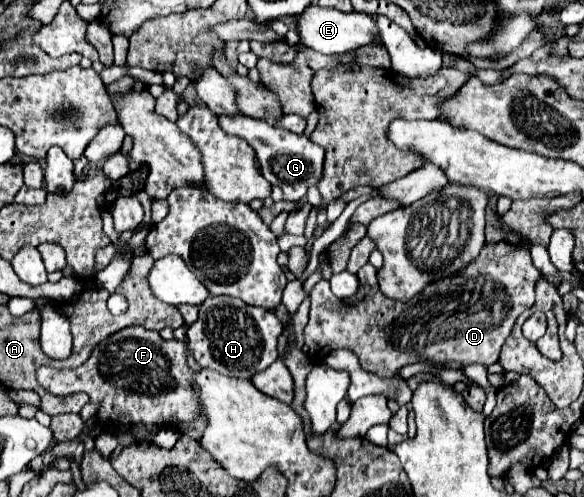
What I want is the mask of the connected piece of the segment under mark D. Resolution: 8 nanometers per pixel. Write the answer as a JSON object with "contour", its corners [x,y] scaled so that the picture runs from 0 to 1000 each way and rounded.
{"contour":[[[853,487],[846,495],[829,495],[822,515],[801,531],[791,547],[736,571],[726,579],[723,592],[709,596],[702,608],[678,608],[658,596],[644,567],[644,539],[637,531],[623,531],[613,543],[613,588],[596,604],[579,604],[565,588],[565,571],[548,563],[531,584],[531,644],[521,660],[521,684],[534,684],[527,716],[534,728],[551,728],[565,712],[565,704],[592,700],[606,708],[616,724],[620,744],[637,748],[654,761],[678,757],[682,740],[719,728],[719,724],[747,724],[747,728],[781,728],[781,732],[829,732],[839,736],[853,728],[856,700],[870,680],[873,664],[880,660],[884,640],[914,612],[914,571],[925,547],[914,539],[908,503],[884,499],[866,487]]]}

